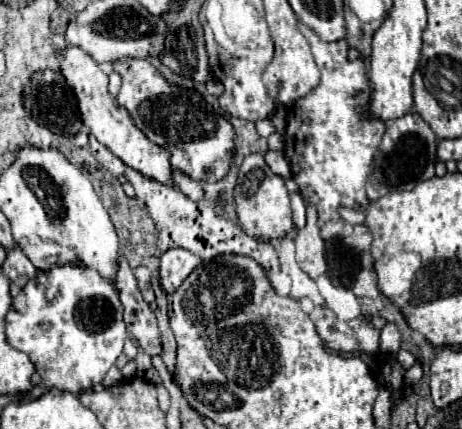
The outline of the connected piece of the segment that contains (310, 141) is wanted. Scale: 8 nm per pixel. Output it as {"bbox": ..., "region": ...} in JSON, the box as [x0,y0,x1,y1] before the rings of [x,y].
{"bbox":[283,24,385,240],"region":[[[299,24],[299,30],[303,32],[303,36],[309,40],[315,62],[321,70],[321,82],[315,90],[311,90],[307,96],[299,98],[297,102],[293,102],[293,106],[289,108],[287,114],[287,130],[283,134],[285,138],[285,156],[291,162],[291,170],[293,170],[293,178],[301,188],[301,194],[305,200],[317,204],[318,222],[320,225],[320,235],[324,240],[332,239],[343,230],[343,221],[338,213],[340,206],[359,206],[363,204],[359,198],[367,198],[365,196],[365,184],[367,184],[367,176],[371,172],[371,162],[373,162],[373,154],[381,144],[383,132],[385,132],[385,124],[381,120],[367,120],[361,114],[355,112],[355,108],[359,104],[367,104],[369,96],[371,96],[371,84],[369,84],[369,76],[365,72],[365,62],[361,58],[349,62],[347,60],[347,42],[339,40],[339,42],[323,42],[309,26]]]}

